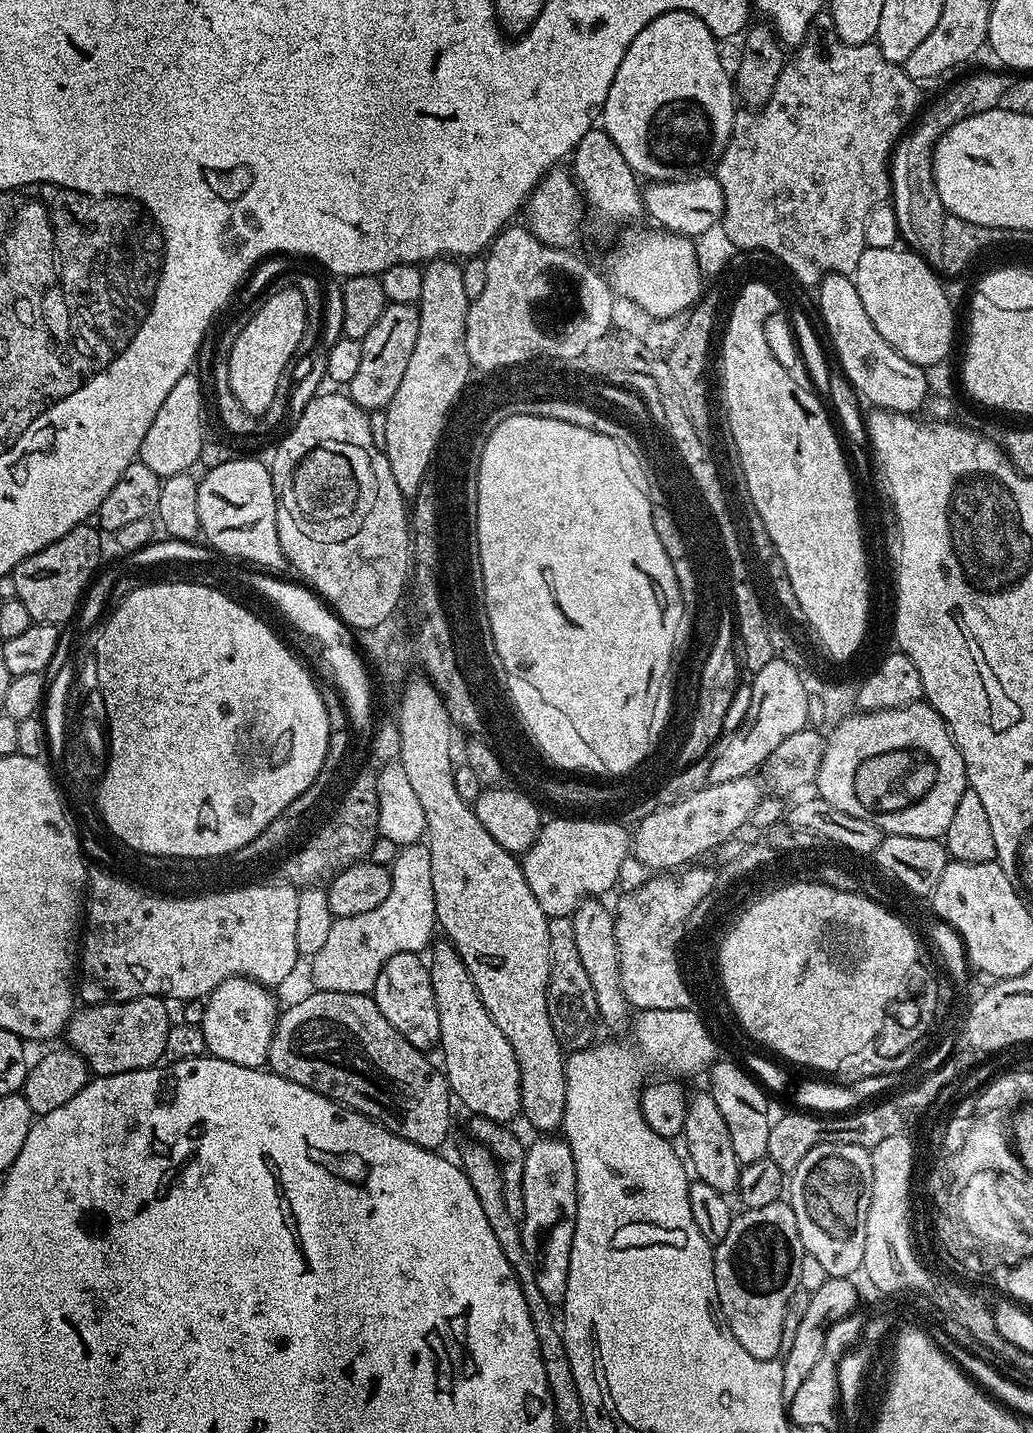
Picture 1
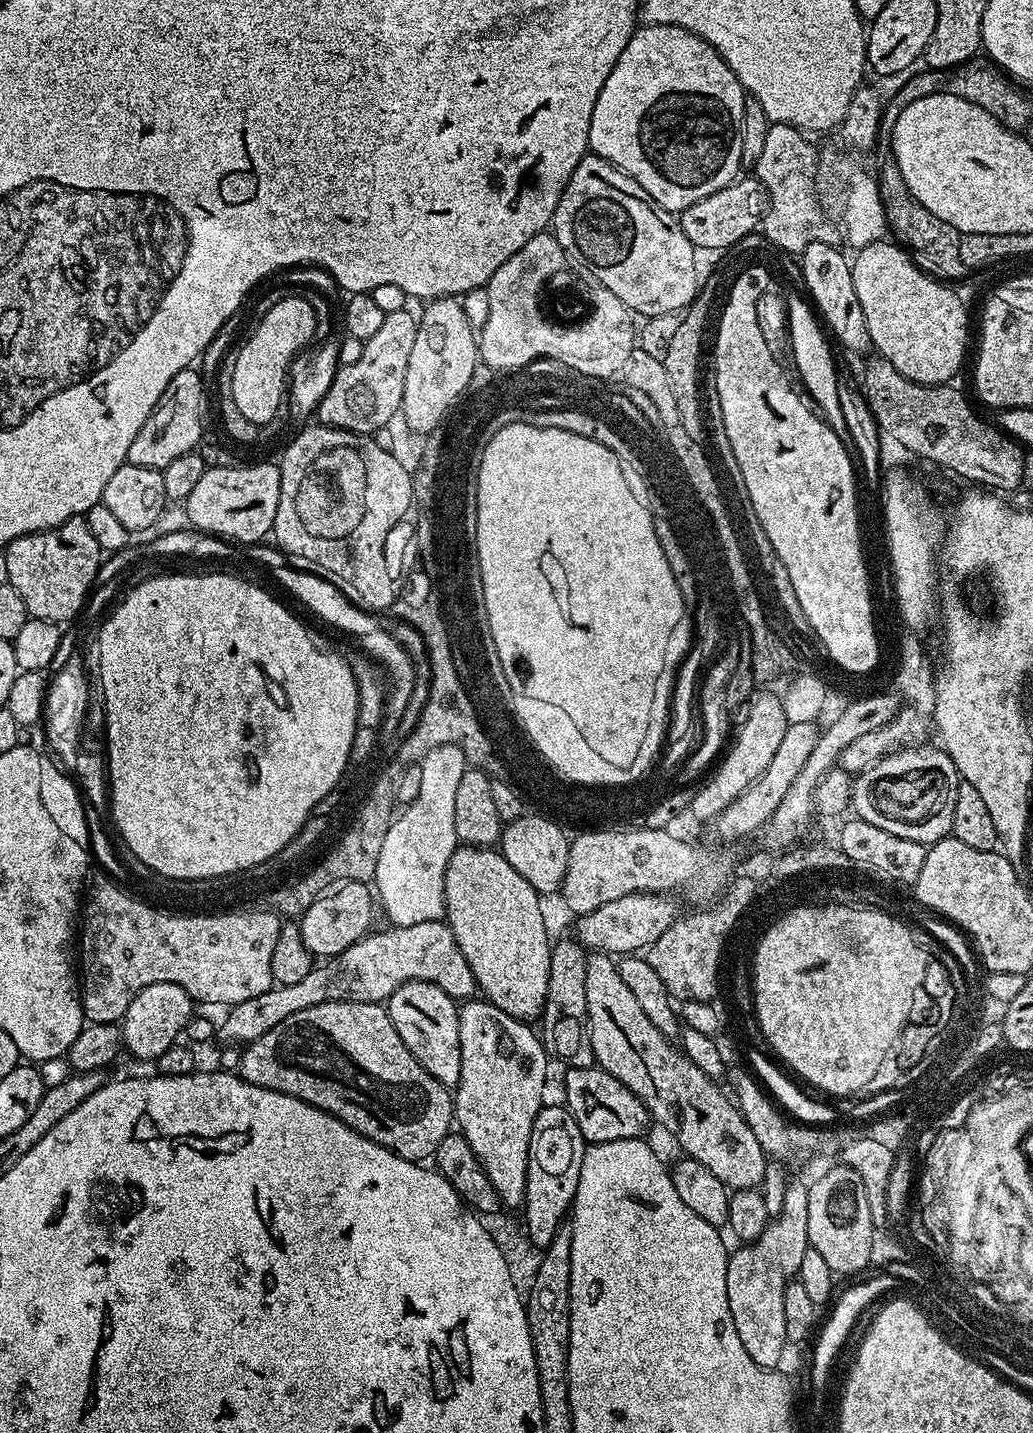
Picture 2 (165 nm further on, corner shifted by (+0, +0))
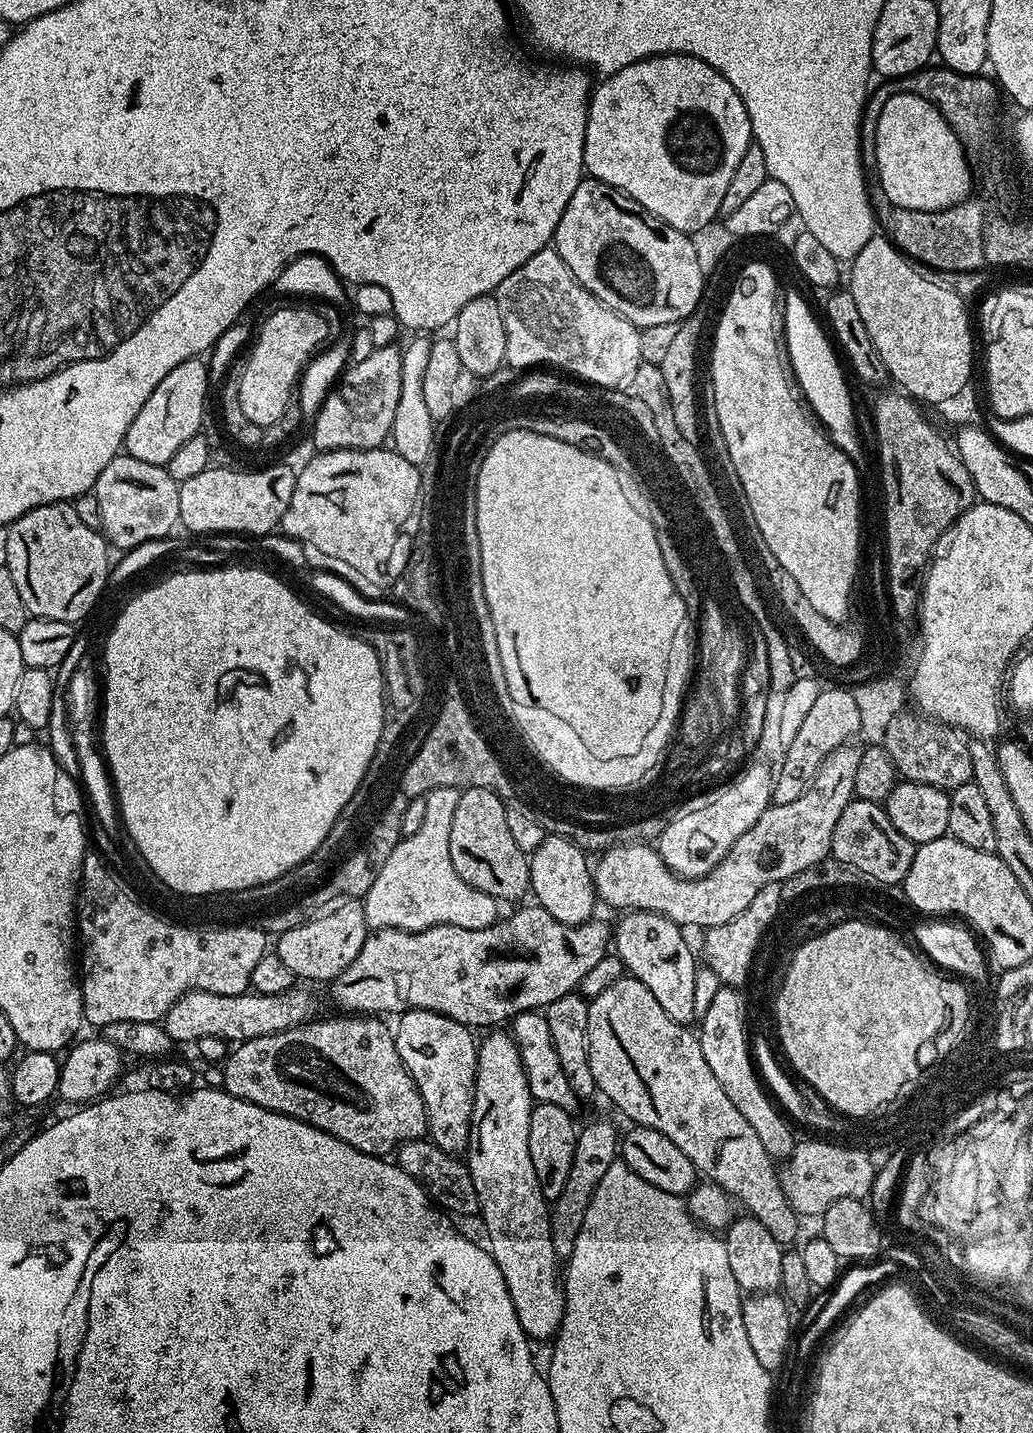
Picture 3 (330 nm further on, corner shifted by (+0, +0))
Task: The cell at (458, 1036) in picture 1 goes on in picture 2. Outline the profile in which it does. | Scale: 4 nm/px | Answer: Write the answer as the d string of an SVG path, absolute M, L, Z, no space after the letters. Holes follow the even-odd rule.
M469 998L459 1005L458 1042L462 1050L462 1070L454 1089L454 1124L466 1138L470 1150L478 1158L482 1170L490 1178L505 1209L519 1209L524 1202L528 1151L534 1118L545 1107L544 1083L548 1080L549 1053L543 1039L532 1029L531 1023L516 1020L510 1014L498 1010L483 998Z

